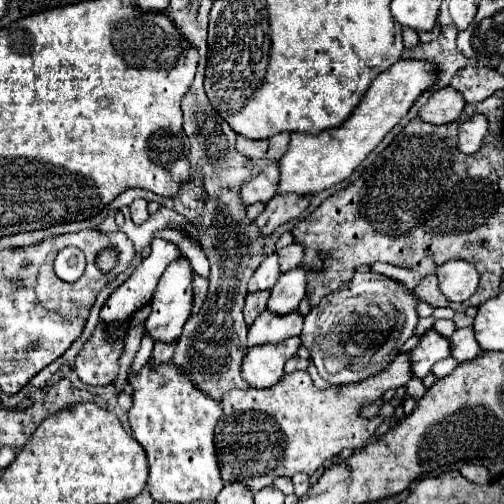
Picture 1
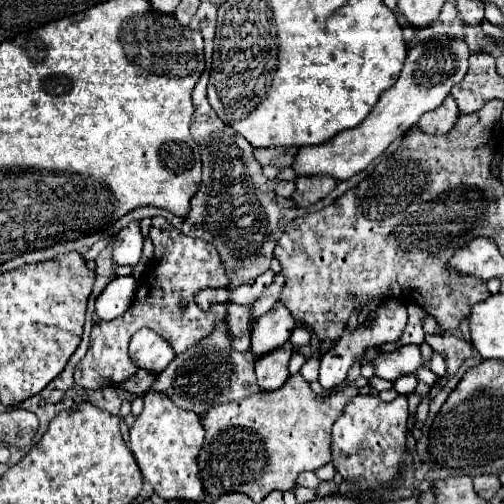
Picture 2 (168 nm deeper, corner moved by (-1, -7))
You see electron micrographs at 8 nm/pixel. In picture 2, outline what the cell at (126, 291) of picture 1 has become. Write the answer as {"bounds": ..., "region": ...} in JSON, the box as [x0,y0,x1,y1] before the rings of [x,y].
{"bounds":[96,277,136,319],"region":[[[116,277],[96,299],[96,313],[100,319],[116,319],[132,305],[136,293],[136,277]]]}

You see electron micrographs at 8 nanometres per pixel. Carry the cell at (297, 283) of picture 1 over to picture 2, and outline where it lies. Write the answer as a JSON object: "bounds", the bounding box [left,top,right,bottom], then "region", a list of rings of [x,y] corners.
{"bounds":[252,301,296,357],"region":[[[278,301],[268,313],[258,317],[258,321],[252,327],[252,351],[256,357],[282,347],[288,343],[288,335],[294,331],[296,323],[288,307]]]}

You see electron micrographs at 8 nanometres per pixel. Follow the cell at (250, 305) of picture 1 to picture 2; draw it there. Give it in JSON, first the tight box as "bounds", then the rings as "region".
{"bounds":[228,305,252,351],"region":[[[234,305],[228,307],[228,327],[232,335],[232,343],[238,351],[250,349],[250,333],[252,333],[252,307],[250,305]]]}

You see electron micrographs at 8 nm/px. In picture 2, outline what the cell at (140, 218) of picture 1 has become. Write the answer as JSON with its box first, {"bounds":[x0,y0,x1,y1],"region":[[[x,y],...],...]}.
{"bounds":[114,221,142,265],"region":[[[130,221],[128,227],[118,231],[114,239],[114,261],[118,265],[136,265],[142,255],[140,221]]]}

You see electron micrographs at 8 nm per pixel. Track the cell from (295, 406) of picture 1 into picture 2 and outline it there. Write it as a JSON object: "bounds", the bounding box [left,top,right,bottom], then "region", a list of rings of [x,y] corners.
{"bounds":[200,373,358,503],"region":[[[300,373],[290,375],[290,379],[278,391],[260,391],[252,397],[228,401],[224,405],[212,407],[204,417],[204,447],[200,451],[200,475],[204,487],[212,499],[222,493],[244,493],[252,501],[260,503],[272,491],[288,491],[294,487],[296,477],[304,471],[316,471],[332,461],[332,425],[342,415],[346,403],[358,395],[358,387],[344,387],[342,391],[330,395],[316,395],[308,381]]]}

